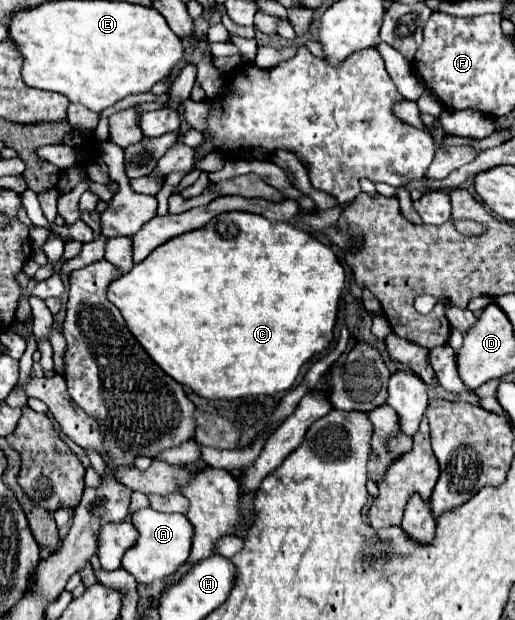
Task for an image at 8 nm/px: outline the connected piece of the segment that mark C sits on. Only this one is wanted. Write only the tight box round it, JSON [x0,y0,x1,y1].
[107,212,345,399]

